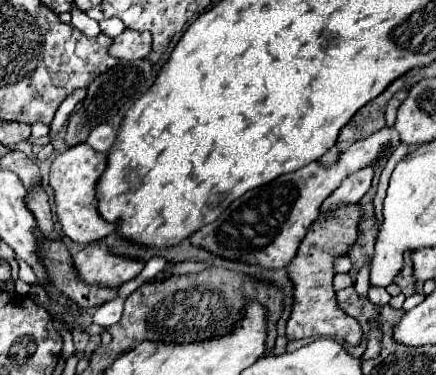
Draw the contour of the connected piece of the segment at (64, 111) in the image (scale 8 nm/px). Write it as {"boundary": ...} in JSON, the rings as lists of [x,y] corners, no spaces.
{"boundary":[[[77,89],[62,102],[50,125],[52,134],[57,134],[66,125],[75,106],[85,98],[85,95],[86,89]]]}

